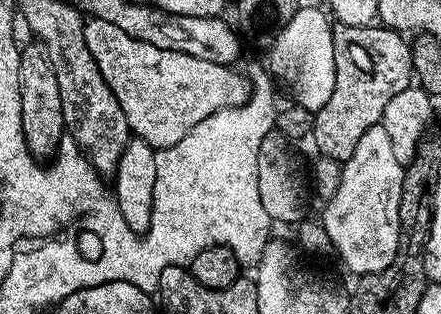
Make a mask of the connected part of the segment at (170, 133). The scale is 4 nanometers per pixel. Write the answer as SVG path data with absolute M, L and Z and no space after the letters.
M104 19L87 20L84 43L92 51L104 83L112 87L112 95L116 95L124 119L128 119L131 134L154 150L180 143L208 115L240 107L250 100L251 78L237 73L237 68L208 63L208 59L196 59L196 55L184 55L180 51L164 51L152 47L152 43L140 43L140 39L132 39Z

